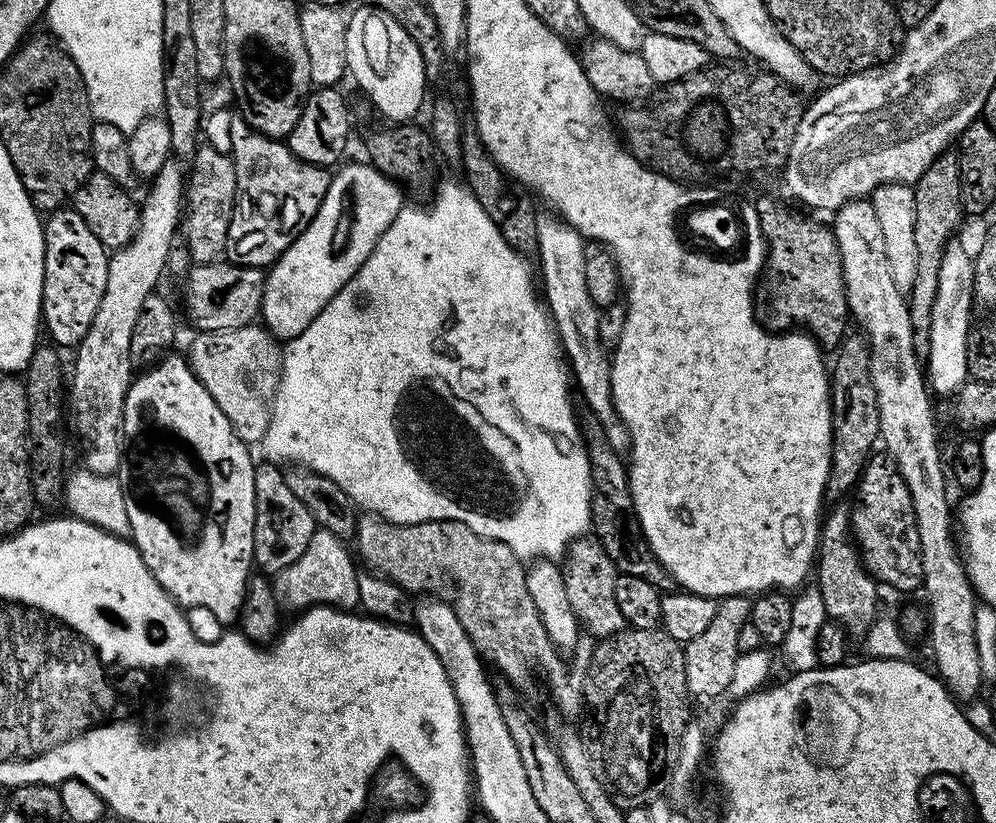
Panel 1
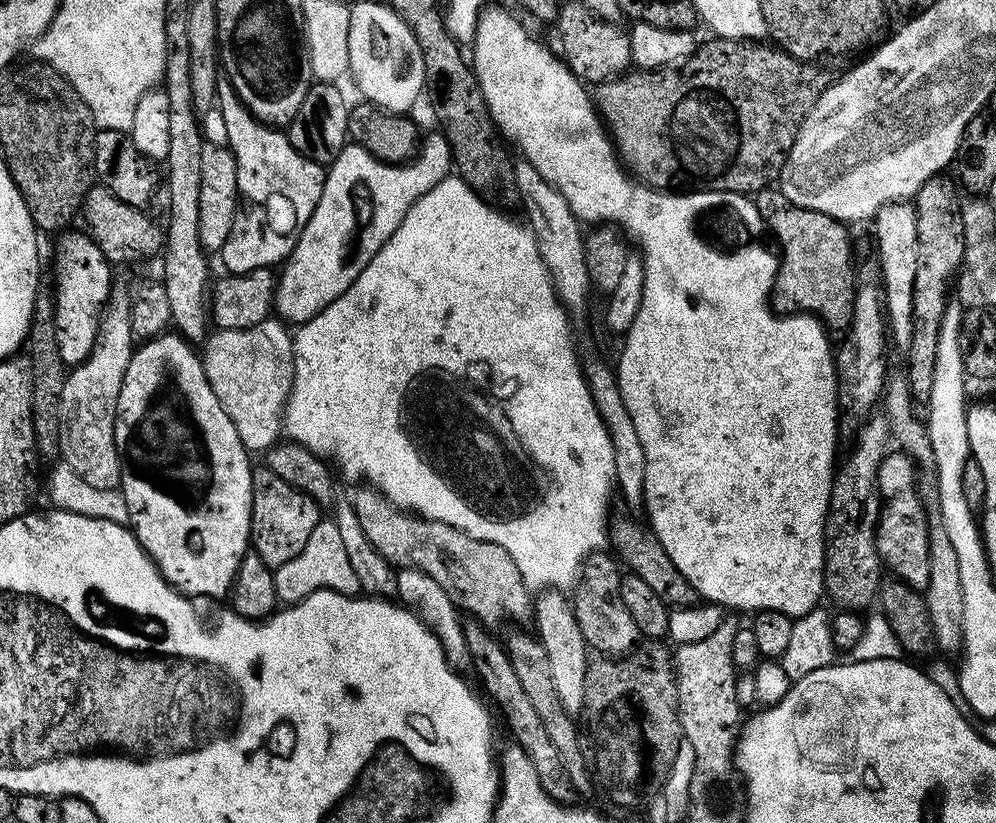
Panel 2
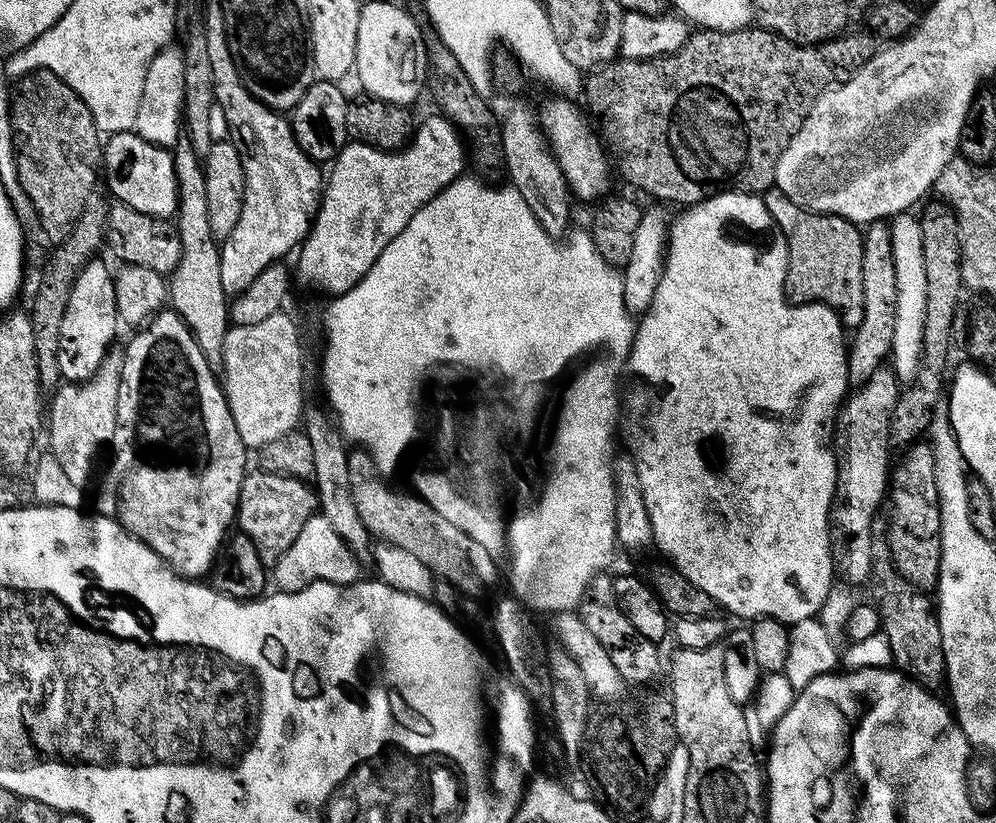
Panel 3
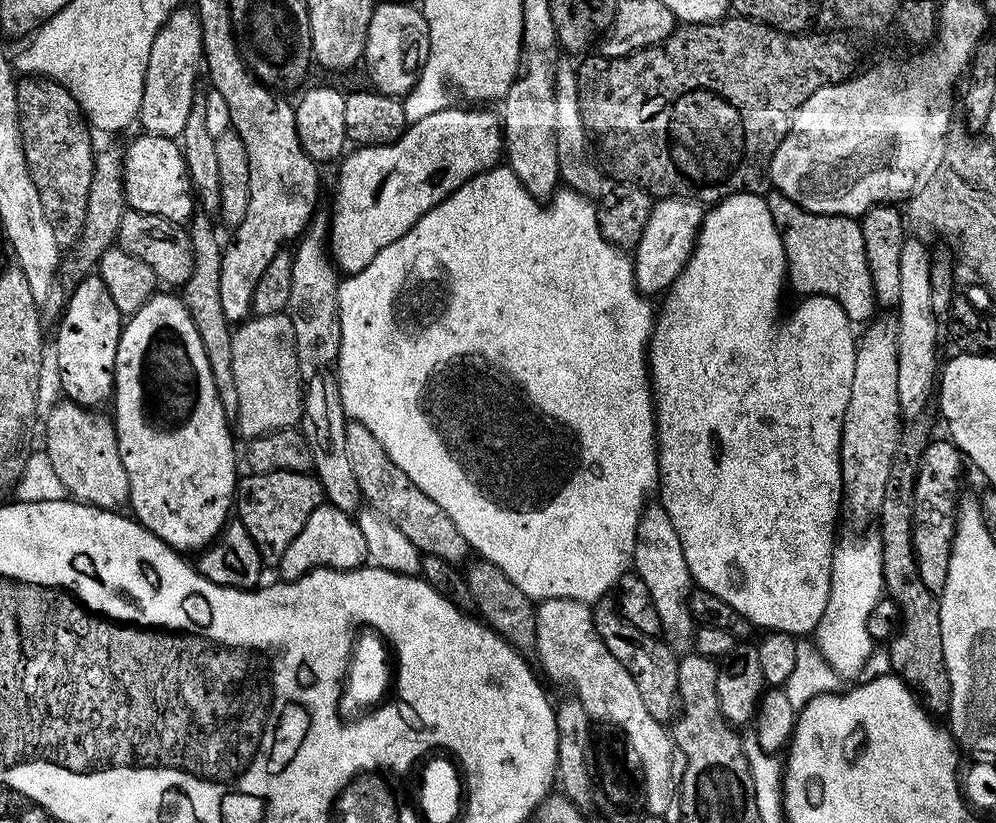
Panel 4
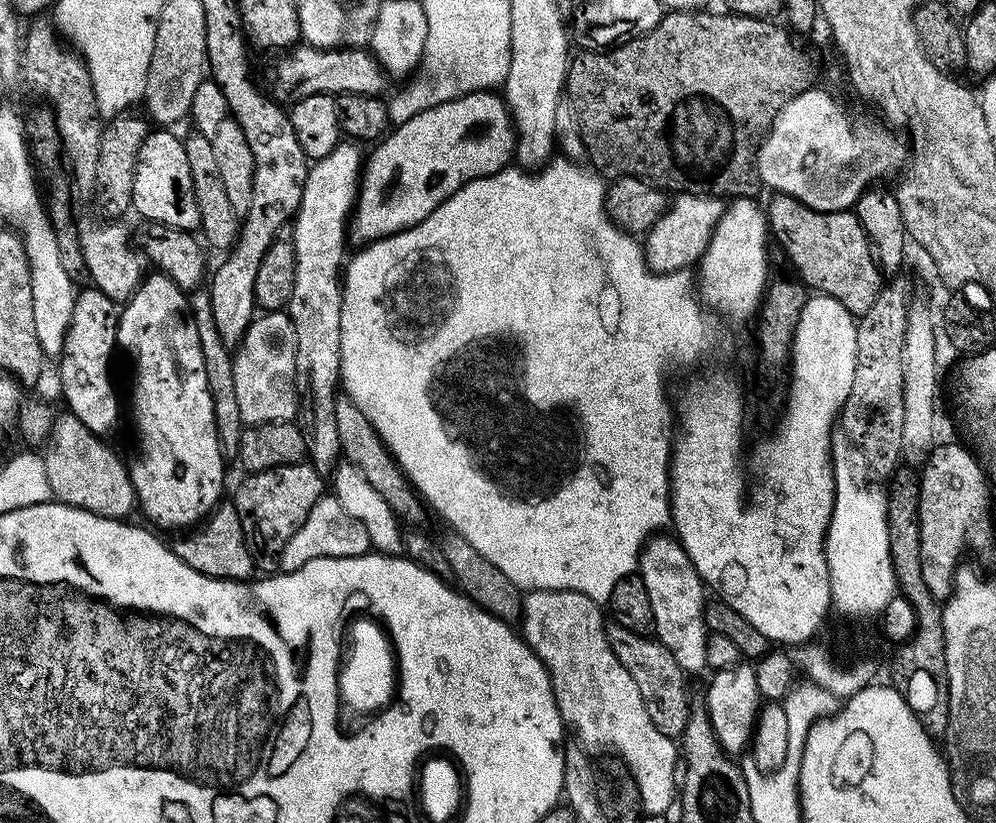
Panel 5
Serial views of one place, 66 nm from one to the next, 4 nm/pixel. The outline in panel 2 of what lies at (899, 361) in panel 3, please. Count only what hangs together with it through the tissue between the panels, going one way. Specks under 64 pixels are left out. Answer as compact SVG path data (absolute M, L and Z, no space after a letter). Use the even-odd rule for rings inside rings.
M893 202L882 206L874 217L876 224L876 252L880 255L879 279L882 281L882 293L886 316L890 323L890 336L900 350L907 349L912 329L912 311L914 310L914 273L918 270L918 218L915 207L908 202Z

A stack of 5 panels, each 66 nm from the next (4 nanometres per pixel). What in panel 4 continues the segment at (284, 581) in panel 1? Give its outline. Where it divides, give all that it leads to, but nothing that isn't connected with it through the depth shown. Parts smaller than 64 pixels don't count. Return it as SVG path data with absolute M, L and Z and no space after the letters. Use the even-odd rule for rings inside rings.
M325 502L317 506L310 518L306 518L306 526L302 526L298 538L294 538L290 546L286 546L286 554L282 554L282 562L278 565L279 579L297 580L315 568L359 568L367 560L366 538L362 538L362 530L355 519L349 513Z

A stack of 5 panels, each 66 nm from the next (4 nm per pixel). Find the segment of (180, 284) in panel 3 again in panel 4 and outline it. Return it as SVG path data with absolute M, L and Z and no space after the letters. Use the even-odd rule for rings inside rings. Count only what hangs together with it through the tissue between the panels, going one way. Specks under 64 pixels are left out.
M200 210L187 225L188 237L192 243L192 273L182 285L182 299L194 326L198 326L198 338L206 350L206 362L210 362L210 374L214 378L214 390L222 402L222 410L228 417L238 414L238 390L234 387L234 366L232 365L232 333L230 322L222 314L222 297L218 278L222 278L222 240L216 237L216 228L211 224L209 213Z

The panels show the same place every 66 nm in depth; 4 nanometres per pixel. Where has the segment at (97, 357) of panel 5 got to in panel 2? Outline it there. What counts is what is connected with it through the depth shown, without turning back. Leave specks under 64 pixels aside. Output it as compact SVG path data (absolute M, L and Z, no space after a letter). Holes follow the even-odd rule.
M64 230L55 237L56 240L56 288L54 287L54 322L57 326L57 342L62 362L67 366L82 363L90 350L94 350L94 342L98 338L100 319L104 316L104 305L112 294L113 265L98 250L87 231L72 232Z

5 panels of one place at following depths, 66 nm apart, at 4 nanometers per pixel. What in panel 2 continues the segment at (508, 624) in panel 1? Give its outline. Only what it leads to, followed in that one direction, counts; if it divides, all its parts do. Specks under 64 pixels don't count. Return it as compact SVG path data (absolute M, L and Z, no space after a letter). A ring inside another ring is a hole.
M360 486L356 493L350 496L354 510L358 514L358 522L370 538L370 546L382 554L389 564L397 569L416 568L419 572L430 574L442 590L446 590L455 600L457 609L467 614L471 619L480 621L485 626L493 626L499 620L524 620L533 615L533 593L522 582L522 574L518 574L518 566L514 566L514 558L502 550L502 546L494 546L494 542L475 540L470 534L450 526L446 522L425 520L423 516L415 515L407 510L401 510L390 503L381 492L371 486Z

